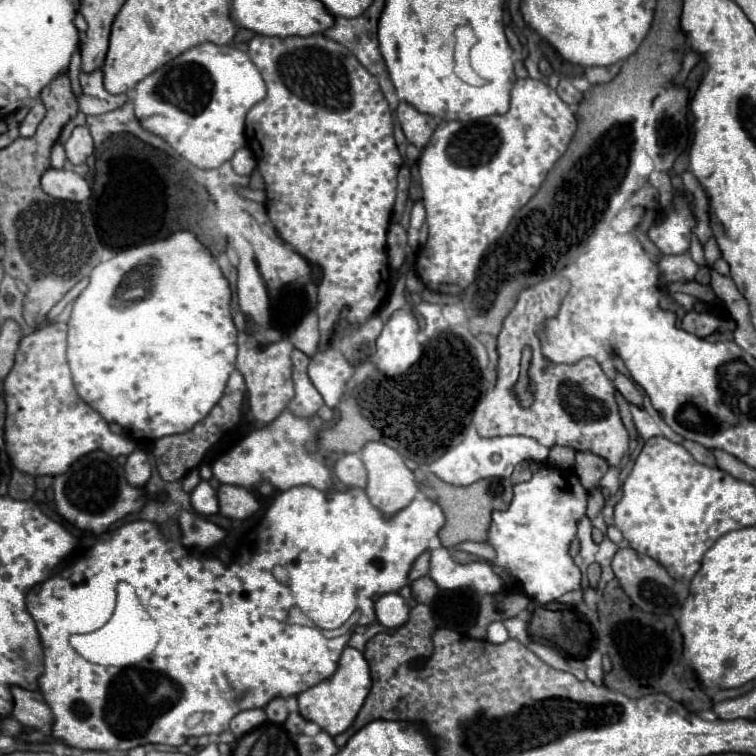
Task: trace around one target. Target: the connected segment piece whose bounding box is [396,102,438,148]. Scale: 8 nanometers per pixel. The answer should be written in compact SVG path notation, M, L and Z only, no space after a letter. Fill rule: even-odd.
M400 102L396 114L398 114L400 126L402 126L408 142L418 146L418 148L424 148L428 144L434 128L436 128L436 124L438 124L438 118L418 112L408 102Z

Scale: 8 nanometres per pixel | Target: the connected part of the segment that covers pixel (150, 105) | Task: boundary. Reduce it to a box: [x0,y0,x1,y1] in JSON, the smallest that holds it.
[134,42,266,168]

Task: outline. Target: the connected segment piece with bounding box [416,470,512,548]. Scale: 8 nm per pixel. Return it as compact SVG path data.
M418 470L416 474L418 474L418 486L420 486L422 494L428 496L430 500L434 500L446 516L446 524L438 532L438 538L444 548L456 546L466 540L484 542L488 538L492 512L506 510L512 500L512 482L508 478L486 478L486 480L478 480L470 486L460 488L460 486L452 486L452 484L438 480L432 472L426 472L426 470Z

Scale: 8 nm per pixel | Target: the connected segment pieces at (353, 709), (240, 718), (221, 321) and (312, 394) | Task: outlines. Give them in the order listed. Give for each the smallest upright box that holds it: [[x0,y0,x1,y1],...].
[[298,646,370,736],[230,710,266,738],[68,232,238,440],[290,350,324,416]]

